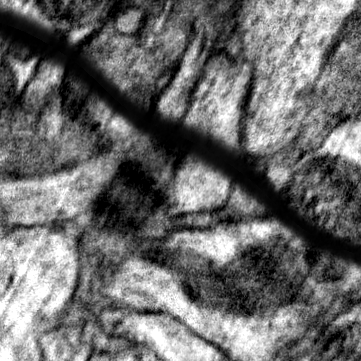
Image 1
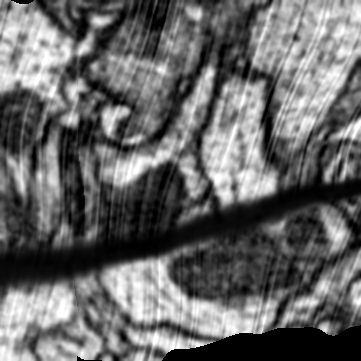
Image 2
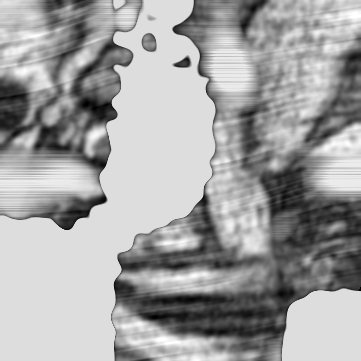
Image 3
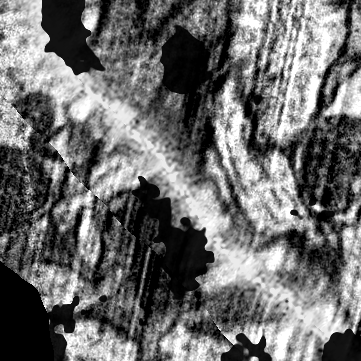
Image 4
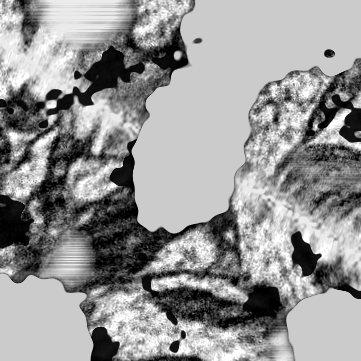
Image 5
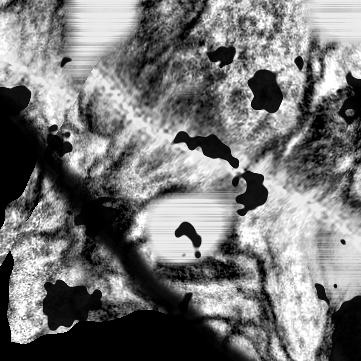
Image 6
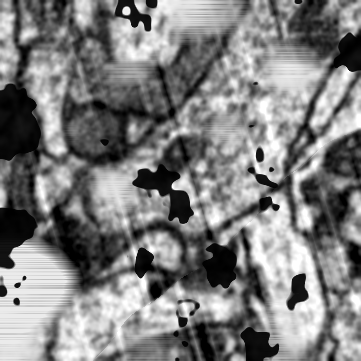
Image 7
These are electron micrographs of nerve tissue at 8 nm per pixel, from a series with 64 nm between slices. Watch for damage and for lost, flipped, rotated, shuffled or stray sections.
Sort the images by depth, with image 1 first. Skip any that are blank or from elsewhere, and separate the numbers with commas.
1, 2, 3, 4, 5, 6, 7

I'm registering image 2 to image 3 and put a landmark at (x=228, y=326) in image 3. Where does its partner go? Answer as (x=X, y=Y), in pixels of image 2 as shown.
(x=245, y=280)

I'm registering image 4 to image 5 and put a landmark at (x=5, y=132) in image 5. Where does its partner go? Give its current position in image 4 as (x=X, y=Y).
(x=43, y=160)

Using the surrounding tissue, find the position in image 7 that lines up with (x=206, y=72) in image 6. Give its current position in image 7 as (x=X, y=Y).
(x=208, y=128)

